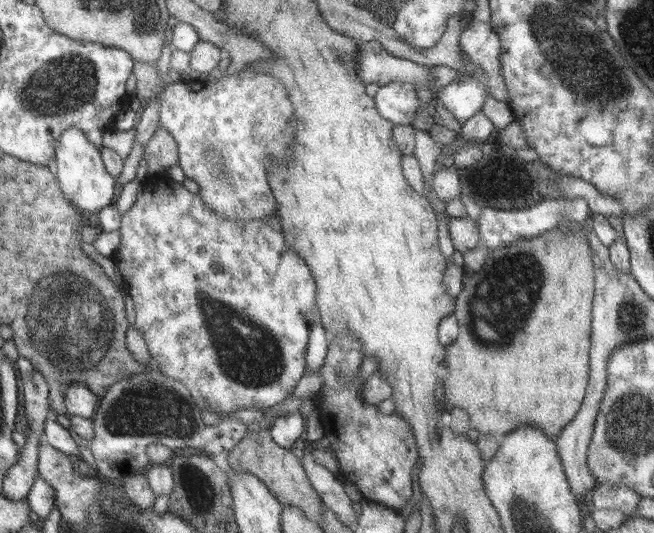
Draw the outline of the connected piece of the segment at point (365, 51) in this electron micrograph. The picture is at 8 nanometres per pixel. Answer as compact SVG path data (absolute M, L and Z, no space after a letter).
M377 40L359 46L359 57L355 58L355 71L365 84L376 82L379 85L390 82L407 82L411 85L426 86L434 96L439 88L429 85L430 68L420 66L411 59L393 55Z

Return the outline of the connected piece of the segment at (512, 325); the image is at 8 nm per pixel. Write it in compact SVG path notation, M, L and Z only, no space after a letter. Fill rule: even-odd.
M555 229L555 230L552 230L552 231L551 231L551 232L550 232L550 234L546 234L546 233L544 233L544 234L543 234L543 235L541 235L541 236L538 236L538 237L534 237L534 238L529 238L529 239L520 239L520 240L516 240L516 241L514 241L514 242L511 242L511 243L510 243L510 244L509 244L509 245L508 245L508 246L504 246L504 247L499 247L499 248L498 248L498 247L496 247L496 249L495 249L495 250L494 250L494 251L491 251L491 252L488 252L488 254L487 254L487 255L486 255L486 258L485 258L485 264L484 264L484 265L483 265L483 266L482 266L482 269L481 269L481 270L480 270L480 271L476 271L476 272L471 272L471 273L468 273L468 275L467 275L467 276L466 276L466 278L465 278L465 279L464 279L464 286L463 286L463 287L462 287L462 290L461 290L461 291L460 291L460 294L458 294L458 296L457 296L457 297L456 297L456 304L455 304L455 314L454 314L454 315L455 315L455 316L456 316L456 318L457 318L457 320L458 320L458 325L459 325L459 326L460 326L460 328L461 328L461 330L460 330L460 331L459 331L459 332L458 332L458 338L457 338L457 339L456 339L456 340L455 340L455 341L454 341L454 342L452 342L452 343L450 343L450 344L449 344L449 345L448 345L448 348L447 348L447 361L446 361L446 362L445 362L445 368L446 368L446 373L445 373L445 377L444 377L444 379L443 379L443 382L444 382L444 386L443 386L443 387L444 387L444 390L445 390L445 396L446 396L446 402L445 402L445 406L446 406L446 408L453 408L453 407L460 407L460 408L463 408L463 409L464 409L464 410L466 410L466 412L468 412L468 414L469 414L469 417L470 417L470 418L471 418L471 422L472 422L472 426L471 426L471 427L472 427L472 428L475 428L475 429L476 429L476 430L478 430L478 431L479 431L479 432L480 432L480 433L484 433L484 434L488 434L488 433L490 433L490 434L493 434L493 435L502 435L502 436L504 436L504 435L507 435L507 434L508 434L508 433L511 433L511 432L512 432L512 431L513 431L513 430L516 430L516 429L518 429L518 428L519 428L519 426L522 426L522 425L534 425L534 426L537 426L537 427L540 427L540 428L541 428L541 429L542 429L542 430L543 430L543 431L544 431L544 432L545 432L545 433L546 433L546 434L547 434L547 435L548 435L548 436L549 436L549 437L550 437L550 438L552 438L552 439L554 439L554 438L556 438L556 437L558 437L558 436L559 436L559 434L560 434L560 432L562 432L562 430L563 430L563 429L564 429L564 428L565 428L565 427L566 427L566 426L568 426L568 424L570 424L570 423L571 423L571 422L572 422L572 421L573 421L573 420L574 420L574 418L575 418L575 416L576 416L576 413L578 413L578 412L579 412L579 410L580 410L580 409L581 409L581 406L582 406L582 404L583 404L583 398L584 398L584 397L585 397L585 396L584 396L584 390L587 390L587 388L586 388L586 384L588 384L588 350L590 350L590 324L592 324L592 305L593 305L593 302L594 302L594 297L595 297L595 276L594 276L594 264L592 264L592 252L590 252L590 246L589 246L589 240L588 240L588 237L587 237L587 236L584 236L584 234L580 234L580 232L574 232L574 234L564 234L564 232L560 232L560 230L556 230L556 229ZM482 328L486 328L486 330L488 330L488 328L490 328L490 330L492 330L492 328L494 328L494 330L496 330L496 332L498 332L498 338L484 338L484 336L482 336L482 334L480 334L480 332L482 332Z

